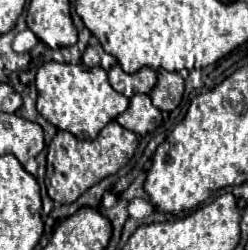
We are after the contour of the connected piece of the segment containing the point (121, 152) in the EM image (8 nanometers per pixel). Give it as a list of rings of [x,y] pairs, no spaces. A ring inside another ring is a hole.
[[[110,122],[102,128],[96,140],[78,140],[70,132],[60,130],[48,146],[48,166],[46,166],[46,188],[48,196],[58,204],[72,204],[88,188],[102,182],[106,176],[116,174],[128,164],[138,148],[138,138],[134,132],[122,128],[118,122]]]

